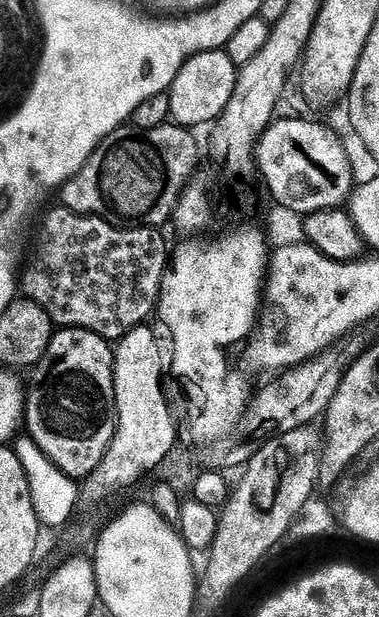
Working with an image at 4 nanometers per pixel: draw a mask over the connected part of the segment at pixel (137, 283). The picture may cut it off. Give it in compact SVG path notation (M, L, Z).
M58 208L45 218L41 251L26 270L24 267L19 278L20 289L24 297L39 304L58 327L90 330L100 338L120 340L136 326L146 325L149 317L154 317L165 272L171 265L171 246L165 243L161 233L157 228L122 228L104 218L91 218L88 214Z

